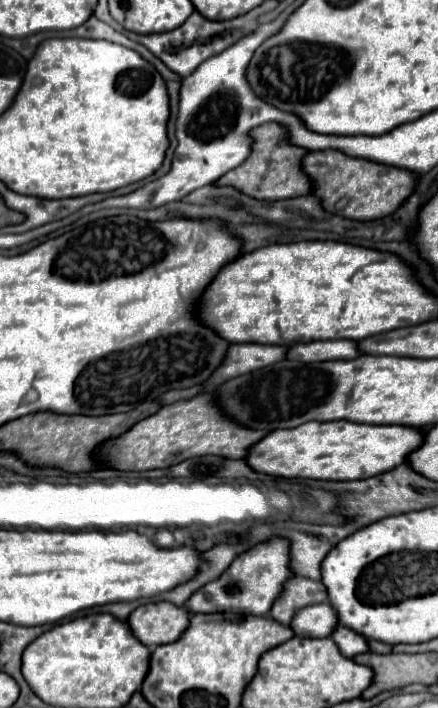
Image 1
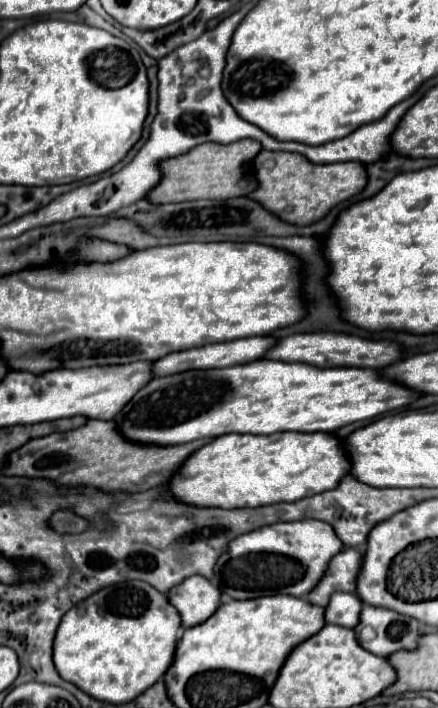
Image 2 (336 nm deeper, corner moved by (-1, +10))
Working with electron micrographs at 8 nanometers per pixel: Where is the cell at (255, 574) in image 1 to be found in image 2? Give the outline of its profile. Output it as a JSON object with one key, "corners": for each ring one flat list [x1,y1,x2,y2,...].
{"corners":[[298,520,298,522,278,522,270,526,256,528,252,532,240,534,238,538,228,542,228,548,220,554,214,566,212,584,220,588,222,602,228,600,248,600,272,594,290,594,290,596,306,596,318,580,324,576,326,566,334,554,342,550,342,542,334,534,332,526,320,520]]}

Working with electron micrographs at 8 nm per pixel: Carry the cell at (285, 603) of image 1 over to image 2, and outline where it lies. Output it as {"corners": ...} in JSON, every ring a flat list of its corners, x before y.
{"corners":[[354,548,338,552,330,564,326,574,322,576,322,582,318,582,310,592,308,598,316,606,326,606,330,594,334,592,354,592,356,590,356,574,360,568,362,554]]}

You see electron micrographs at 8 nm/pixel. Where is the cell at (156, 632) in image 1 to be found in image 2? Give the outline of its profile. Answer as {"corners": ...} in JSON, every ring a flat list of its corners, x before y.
{"corners":[[190,576,170,588,168,602,178,610,182,628,190,628,208,620,216,612,220,604,220,590,202,576]]}

